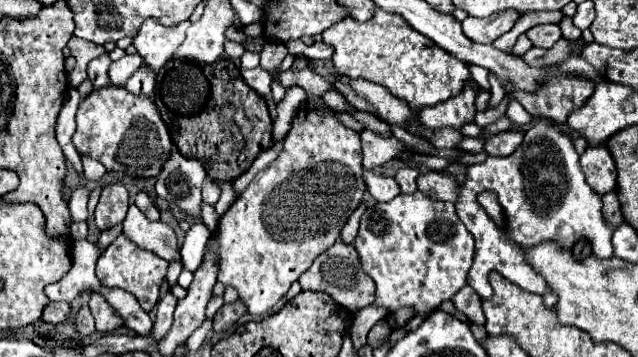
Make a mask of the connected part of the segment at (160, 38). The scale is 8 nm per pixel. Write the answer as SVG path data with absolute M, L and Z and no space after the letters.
M148 19L134 35L134 47L138 49L138 55L144 63L148 63L152 69L160 69L184 41L188 27L190 21L166 27L160 25L156 19Z

